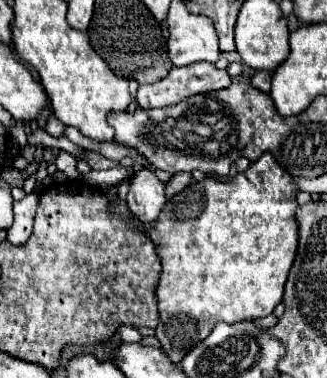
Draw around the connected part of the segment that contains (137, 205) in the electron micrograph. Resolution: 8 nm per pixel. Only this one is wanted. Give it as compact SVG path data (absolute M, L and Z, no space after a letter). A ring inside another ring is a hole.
M141 169L129 179L127 207L141 223L153 223L159 217L165 201L165 185L157 179L153 169Z

